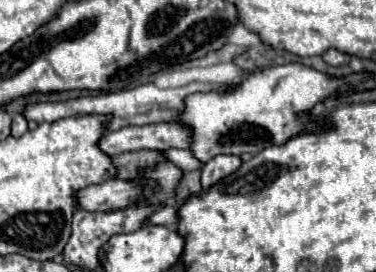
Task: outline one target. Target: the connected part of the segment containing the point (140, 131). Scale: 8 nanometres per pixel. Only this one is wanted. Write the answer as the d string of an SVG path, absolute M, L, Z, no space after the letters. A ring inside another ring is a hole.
M154 123L154 125L130 125L118 131L104 133L98 147L106 155L118 155L124 151L140 149L186 149L190 145L192 129L180 123Z

